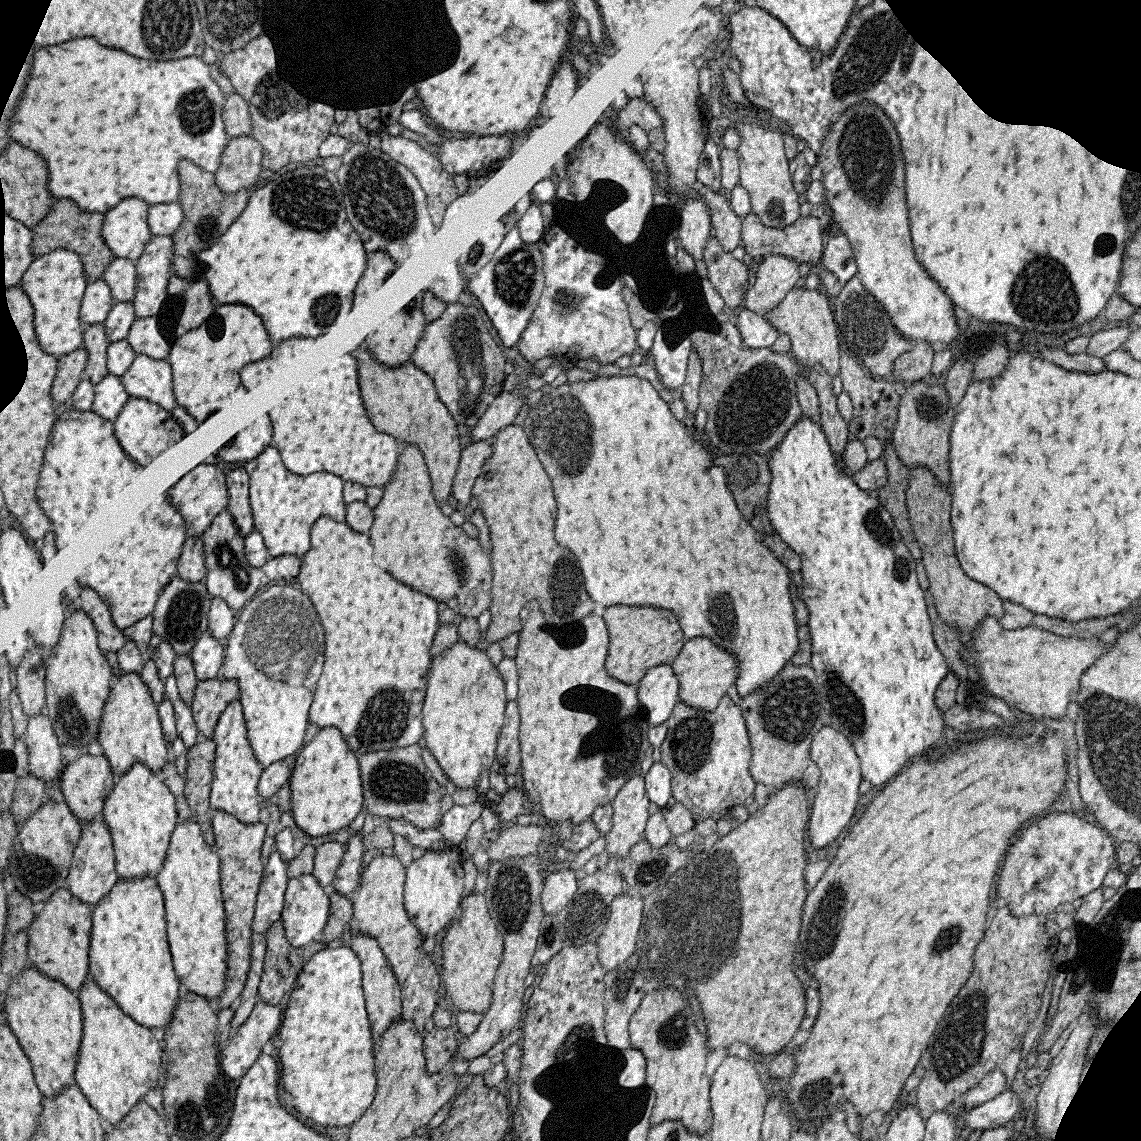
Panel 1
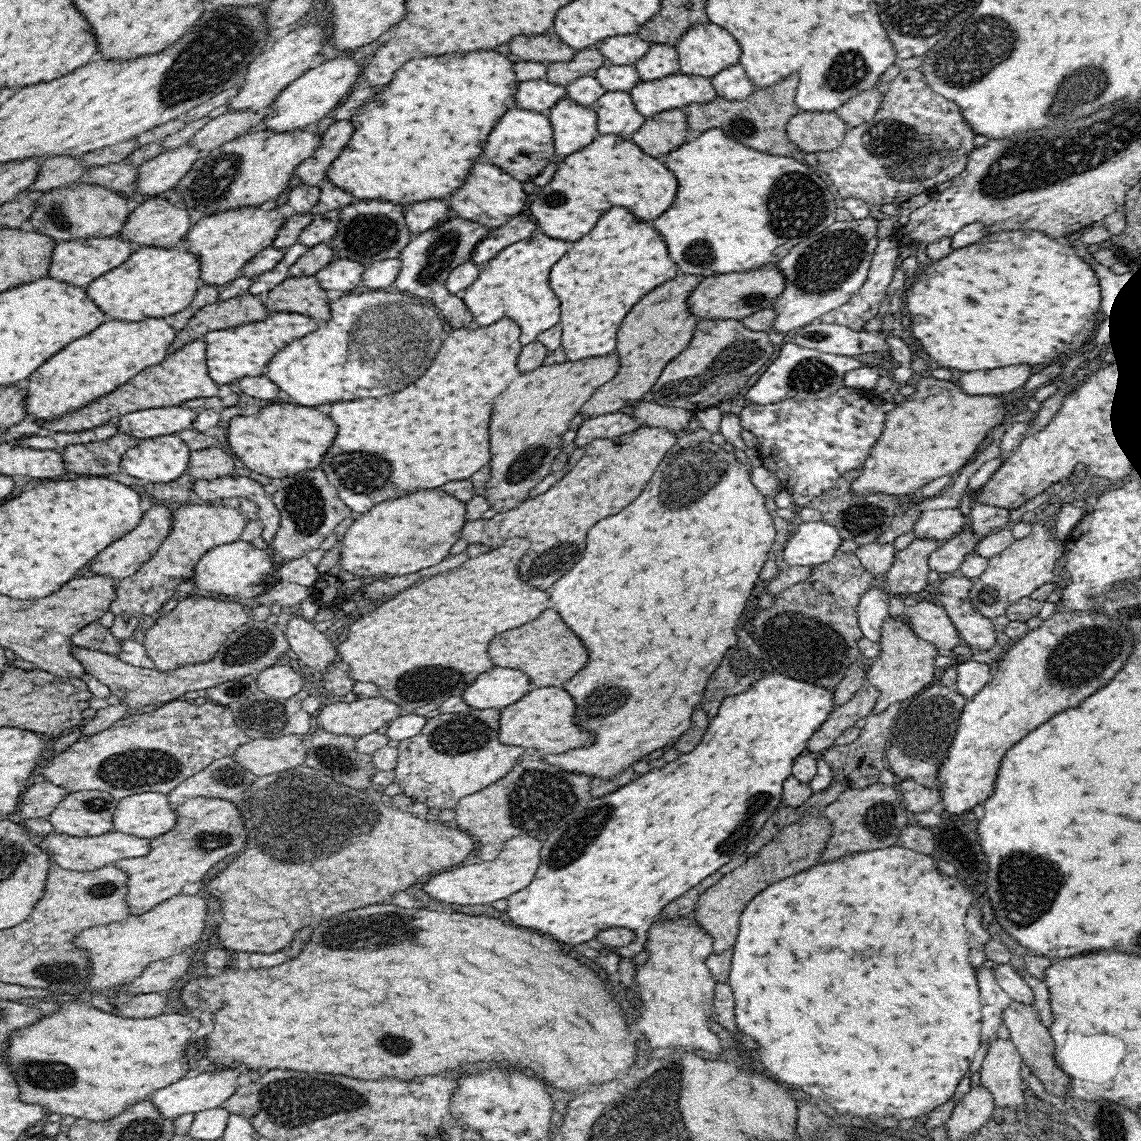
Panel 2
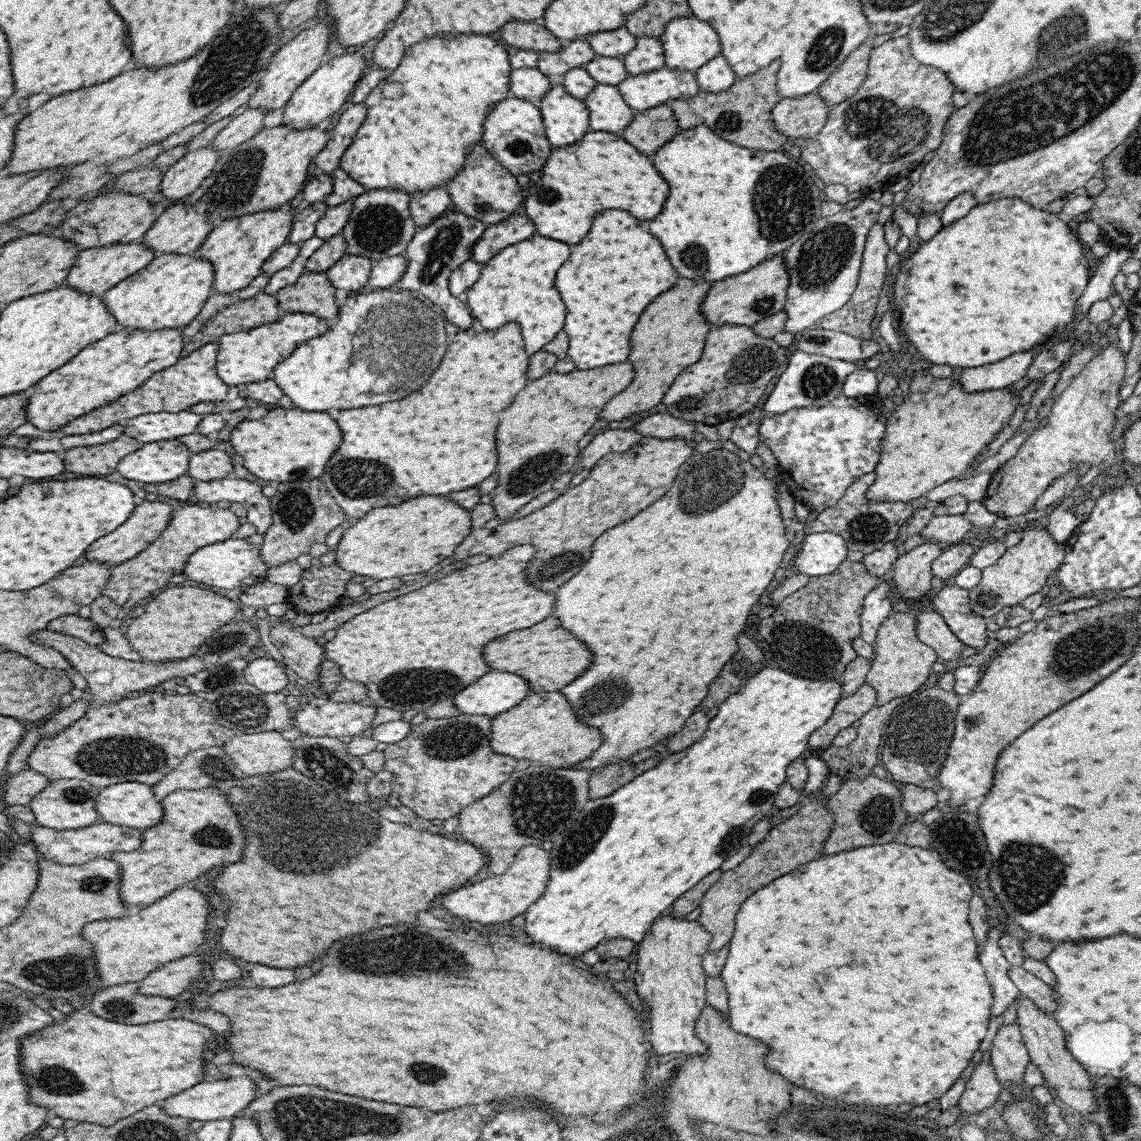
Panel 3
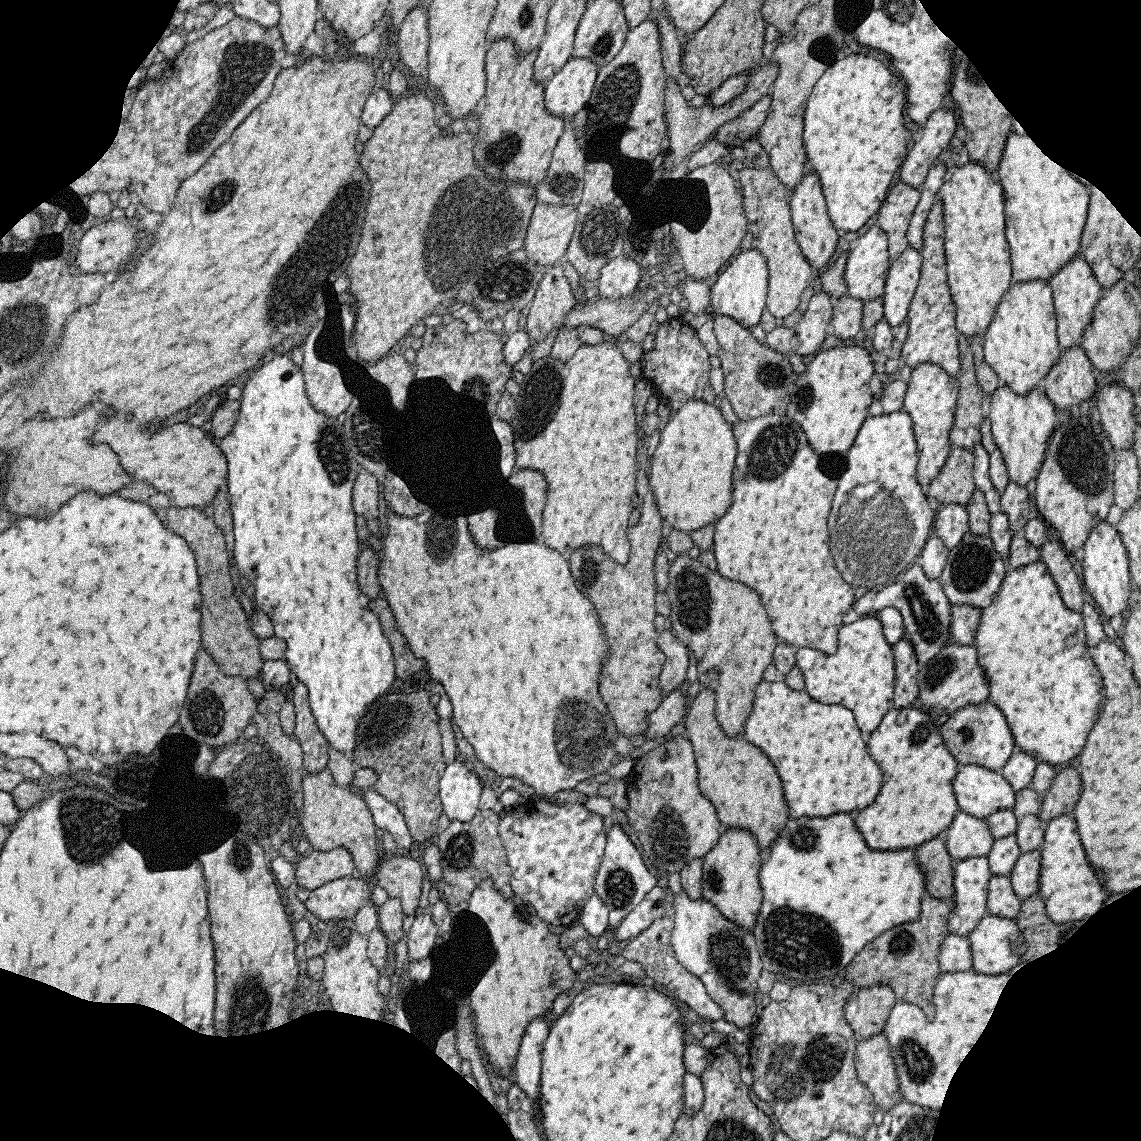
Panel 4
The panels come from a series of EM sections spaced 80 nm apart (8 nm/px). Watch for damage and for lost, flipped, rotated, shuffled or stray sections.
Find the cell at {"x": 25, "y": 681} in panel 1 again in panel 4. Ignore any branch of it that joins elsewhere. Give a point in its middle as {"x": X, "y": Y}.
{"x": 1126, "y": 480}

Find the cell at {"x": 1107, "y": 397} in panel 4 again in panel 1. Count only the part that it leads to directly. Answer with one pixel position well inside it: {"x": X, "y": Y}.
{"x": 44, "y": 752}

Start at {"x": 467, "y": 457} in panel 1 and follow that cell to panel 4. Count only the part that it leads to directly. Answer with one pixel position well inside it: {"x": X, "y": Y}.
{"x": 673, "y": 673}

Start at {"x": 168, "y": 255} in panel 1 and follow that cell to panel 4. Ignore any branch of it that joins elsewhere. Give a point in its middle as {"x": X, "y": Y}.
{"x": 972, "y": 877}

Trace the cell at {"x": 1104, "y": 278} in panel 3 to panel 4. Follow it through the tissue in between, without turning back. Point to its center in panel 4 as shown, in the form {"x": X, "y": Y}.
{"x": 522, "y": 1122}

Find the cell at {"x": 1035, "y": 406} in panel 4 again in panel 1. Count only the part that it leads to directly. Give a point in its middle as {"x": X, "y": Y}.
{"x": 129, "y": 730}

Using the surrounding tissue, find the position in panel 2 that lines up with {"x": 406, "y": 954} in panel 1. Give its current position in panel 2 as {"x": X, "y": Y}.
{"x": 162, "y": 569}

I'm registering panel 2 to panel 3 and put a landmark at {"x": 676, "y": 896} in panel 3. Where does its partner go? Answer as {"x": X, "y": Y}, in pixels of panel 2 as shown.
{"x": 679, "y": 892}

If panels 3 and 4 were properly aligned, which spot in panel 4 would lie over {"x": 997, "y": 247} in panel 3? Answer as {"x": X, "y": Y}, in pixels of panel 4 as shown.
{"x": 633, "y": 1105}

